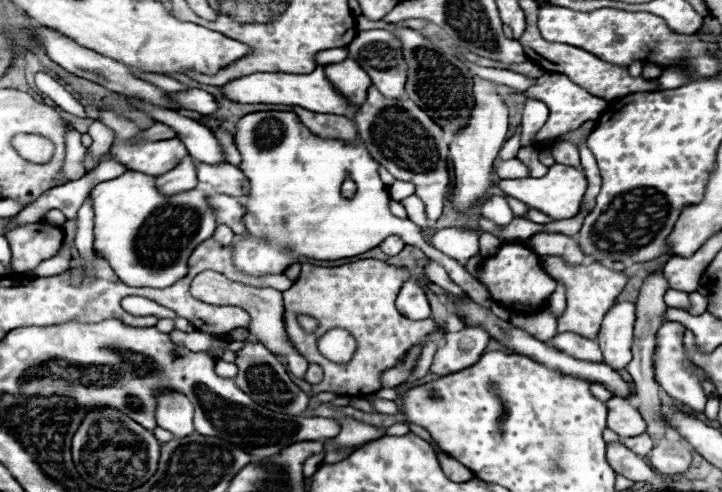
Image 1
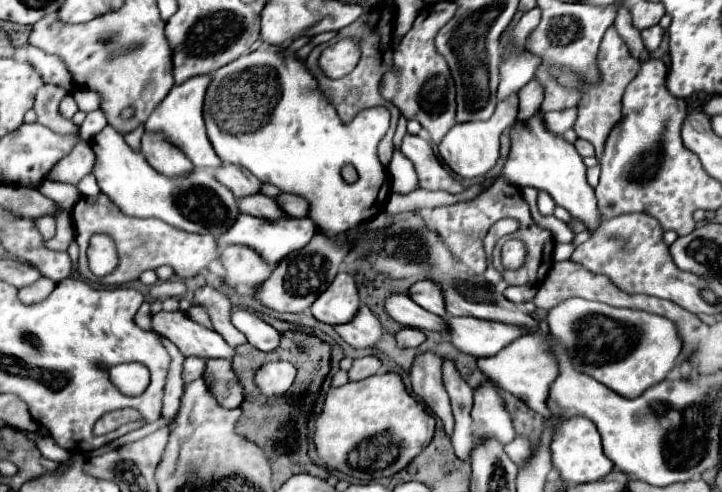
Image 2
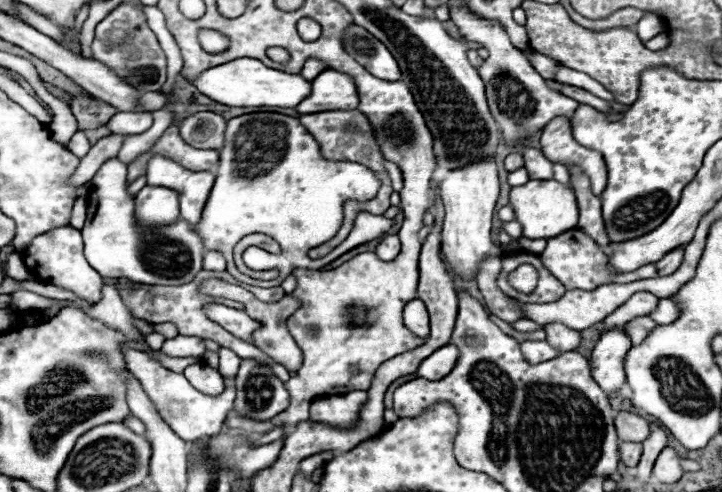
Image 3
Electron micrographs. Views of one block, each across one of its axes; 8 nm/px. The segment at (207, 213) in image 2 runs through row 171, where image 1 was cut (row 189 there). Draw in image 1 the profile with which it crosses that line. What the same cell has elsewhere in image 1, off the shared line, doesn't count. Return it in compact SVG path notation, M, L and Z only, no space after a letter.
M124 172L118 178L100 182L92 194L94 250L110 262L124 284L166 288L188 272L190 252L214 234L216 218L206 204L206 192L194 188L176 196L162 196L152 176Z

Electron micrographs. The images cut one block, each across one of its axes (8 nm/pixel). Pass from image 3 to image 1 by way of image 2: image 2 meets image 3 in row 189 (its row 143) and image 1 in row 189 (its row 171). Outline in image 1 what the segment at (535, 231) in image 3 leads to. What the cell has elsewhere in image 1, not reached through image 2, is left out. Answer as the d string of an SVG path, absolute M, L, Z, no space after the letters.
M554 164L554 166L550 166L550 172L542 178L498 180L496 186L500 186L508 196L512 196L516 200L522 200L526 206L530 206L534 210L540 210L542 214L550 216L552 220L564 220L564 218L572 218L578 212L580 202L582 202L584 192L586 192L586 176L578 168Z

